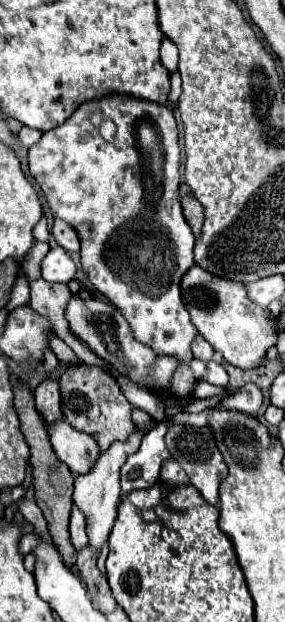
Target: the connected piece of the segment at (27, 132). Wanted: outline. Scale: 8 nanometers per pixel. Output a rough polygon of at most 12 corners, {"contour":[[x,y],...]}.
{"contour":[[21,128],[19,142],[23,146],[33,146],[43,132],[35,128]]}

